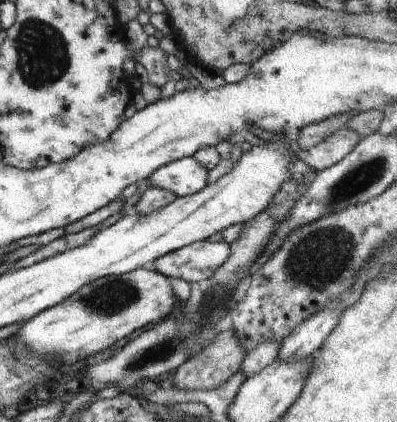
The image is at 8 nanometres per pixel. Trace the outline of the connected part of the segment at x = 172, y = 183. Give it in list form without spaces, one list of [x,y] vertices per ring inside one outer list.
[[[185,157],[158,168],[149,178],[150,186],[186,197],[202,191],[207,186],[207,177],[206,168],[193,157]]]

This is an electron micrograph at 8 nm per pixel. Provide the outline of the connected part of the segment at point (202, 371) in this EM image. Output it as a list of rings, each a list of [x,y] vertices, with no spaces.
[[[228,328],[224,332],[217,332],[214,341],[196,351],[191,358],[182,364],[176,372],[173,386],[180,390],[214,390],[222,386],[230,377],[241,370],[247,351],[244,349],[240,337],[235,330]]]

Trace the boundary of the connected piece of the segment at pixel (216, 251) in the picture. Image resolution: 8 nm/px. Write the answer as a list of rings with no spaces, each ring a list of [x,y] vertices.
[[[204,240],[170,252],[154,262],[155,271],[164,277],[181,278],[201,285],[215,276],[215,271],[229,260],[230,244]]]

